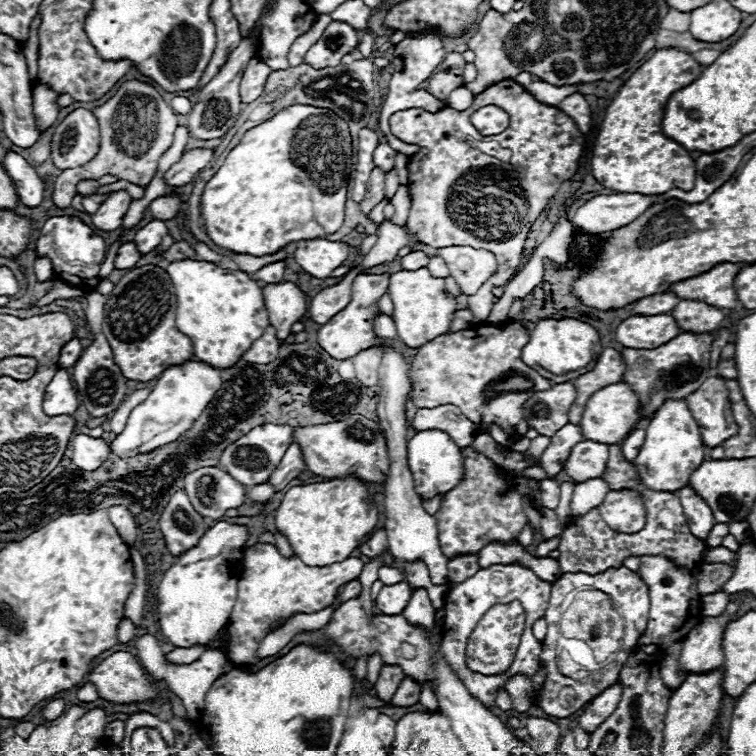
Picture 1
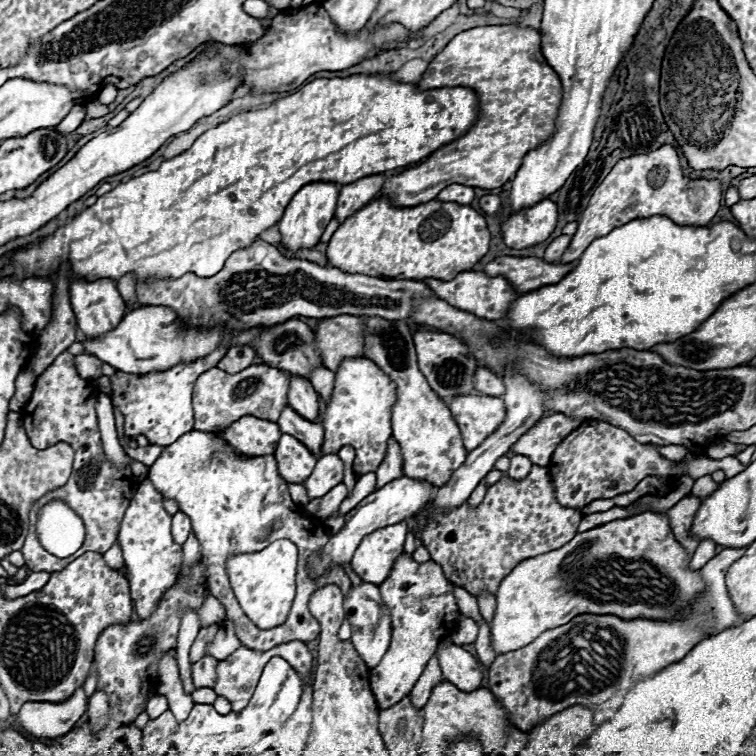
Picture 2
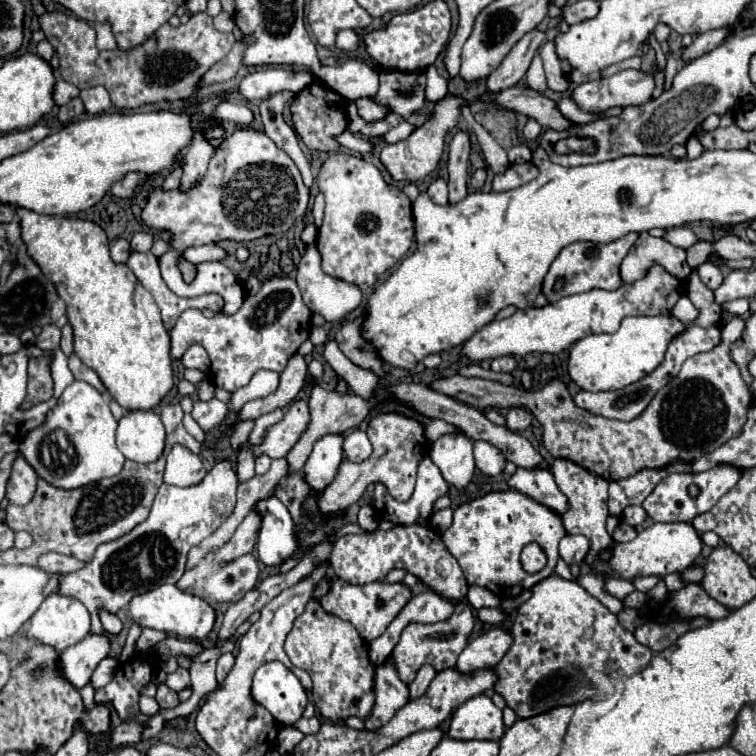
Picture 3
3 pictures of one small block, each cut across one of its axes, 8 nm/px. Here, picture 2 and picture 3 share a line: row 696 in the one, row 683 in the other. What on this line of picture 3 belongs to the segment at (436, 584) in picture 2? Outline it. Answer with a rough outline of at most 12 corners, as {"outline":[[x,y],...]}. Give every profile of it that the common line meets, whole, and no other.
{"outline":[[392,660],[376,668],[376,704],[364,722],[384,726],[408,702]]}

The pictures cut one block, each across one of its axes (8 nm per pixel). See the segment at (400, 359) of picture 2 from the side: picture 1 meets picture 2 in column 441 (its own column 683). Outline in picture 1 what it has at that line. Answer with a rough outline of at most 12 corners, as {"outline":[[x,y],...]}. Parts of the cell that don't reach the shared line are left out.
{"outline":[[684,400],[648,422],[632,464],[648,488],[674,492],[706,446]]}

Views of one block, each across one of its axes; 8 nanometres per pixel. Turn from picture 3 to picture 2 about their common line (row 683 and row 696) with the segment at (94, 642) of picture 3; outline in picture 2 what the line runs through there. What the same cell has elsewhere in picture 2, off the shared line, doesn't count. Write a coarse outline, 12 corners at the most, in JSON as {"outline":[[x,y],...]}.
{"outline":[[78,688],[64,702],[26,702],[20,728],[28,736],[68,734],[86,712]]}

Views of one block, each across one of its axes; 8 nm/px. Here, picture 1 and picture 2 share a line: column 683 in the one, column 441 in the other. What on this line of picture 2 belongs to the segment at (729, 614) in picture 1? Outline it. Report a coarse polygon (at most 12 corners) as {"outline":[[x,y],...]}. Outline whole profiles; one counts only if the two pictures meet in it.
{"outline":[[460,646],[438,648],[444,680],[462,692],[480,688],[484,670]]}

